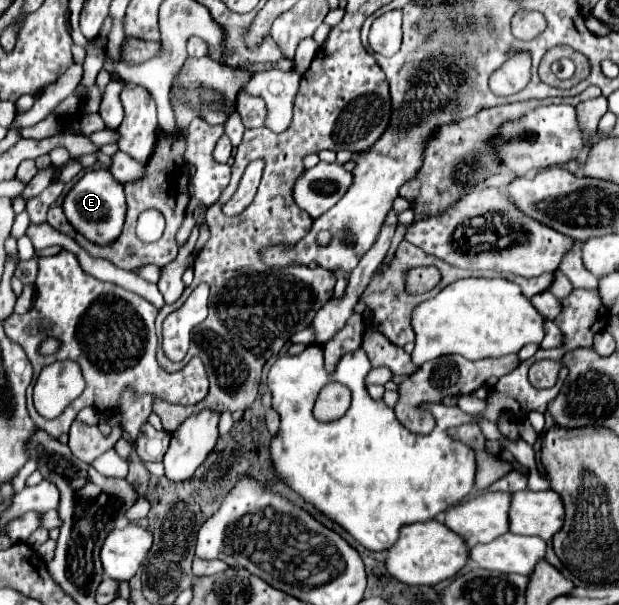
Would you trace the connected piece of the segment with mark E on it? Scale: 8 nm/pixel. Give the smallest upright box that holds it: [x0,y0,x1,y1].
[62,170,126,246]

